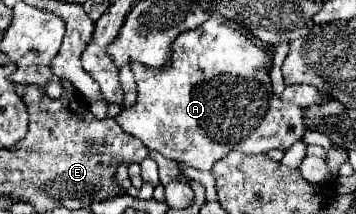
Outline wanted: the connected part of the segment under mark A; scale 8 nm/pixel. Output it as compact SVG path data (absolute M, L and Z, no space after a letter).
M211 17L201 27L185 31L175 39L173 63L169 67L145 67L143 63L131 63L139 97L135 107L121 111L115 121L125 133L143 141L149 149L159 151L167 159L183 161L185 165L201 171L213 169L215 161L223 159L231 151L287 151L305 133L303 115L301 107L285 103L273 93L269 67L265 67L265 63L267 53L255 43L253 35L221 17Z

